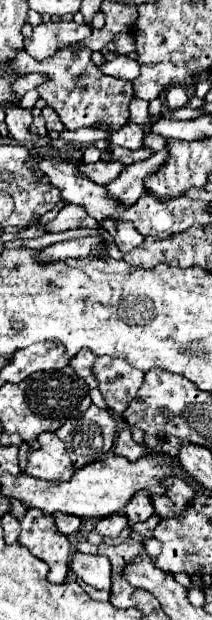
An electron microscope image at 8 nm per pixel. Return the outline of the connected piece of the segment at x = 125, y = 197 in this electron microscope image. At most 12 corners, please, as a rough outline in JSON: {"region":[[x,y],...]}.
{"region":[[167,150],[155,152],[149,160],[125,166],[105,188],[135,204],[143,192],[145,176],[159,170]]}

